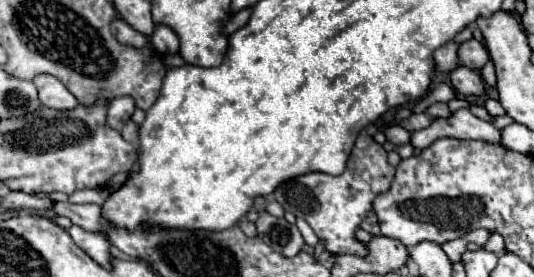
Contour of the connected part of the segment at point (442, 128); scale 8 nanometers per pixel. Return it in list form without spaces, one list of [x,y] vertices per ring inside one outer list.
[[[459,108],[451,118],[439,118],[425,130],[411,134],[411,144],[419,150],[427,148],[437,138],[459,138],[459,140],[485,140],[491,144],[501,142],[501,132],[491,124],[471,114],[469,108]]]

